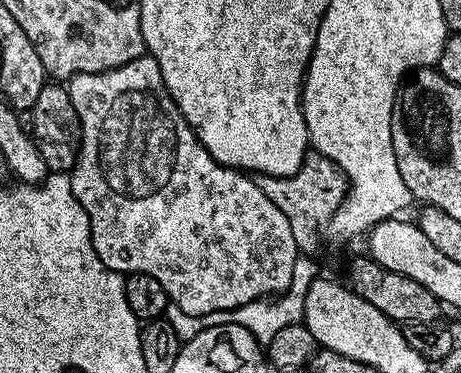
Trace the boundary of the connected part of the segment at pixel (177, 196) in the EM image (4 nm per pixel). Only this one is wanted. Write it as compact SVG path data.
M151 56L106 72L75 74L66 85L80 117L80 155L70 174L72 187L90 220L94 252L106 268L124 276L154 276L166 288L169 303L201 316L219 310L236 312L254 300L288 289L298 251L286 216L266 200L247 173L218 164L206 152L172 103Z

